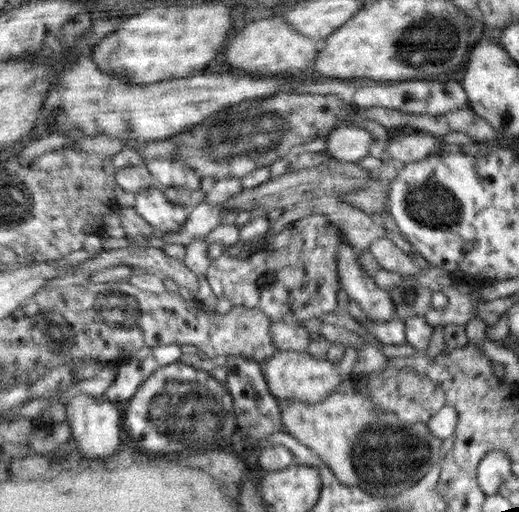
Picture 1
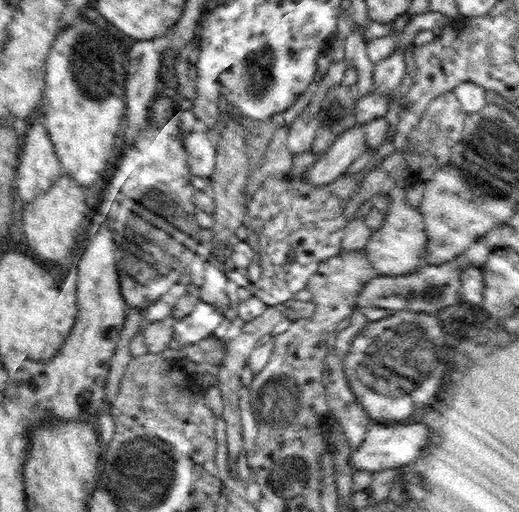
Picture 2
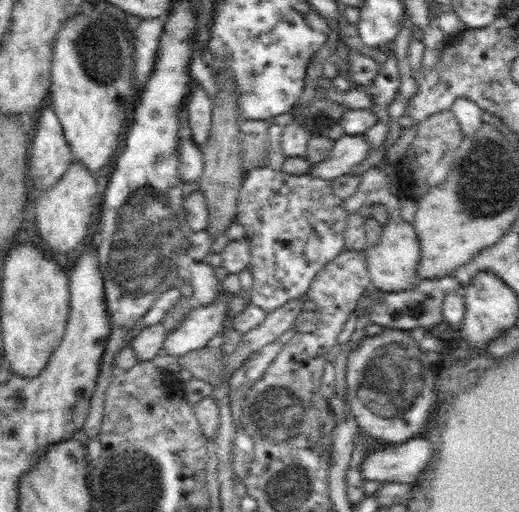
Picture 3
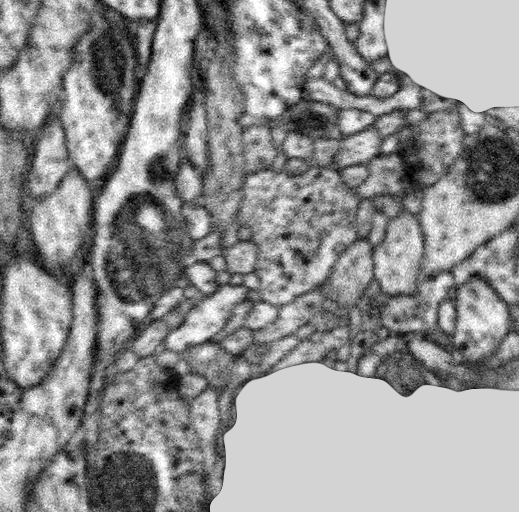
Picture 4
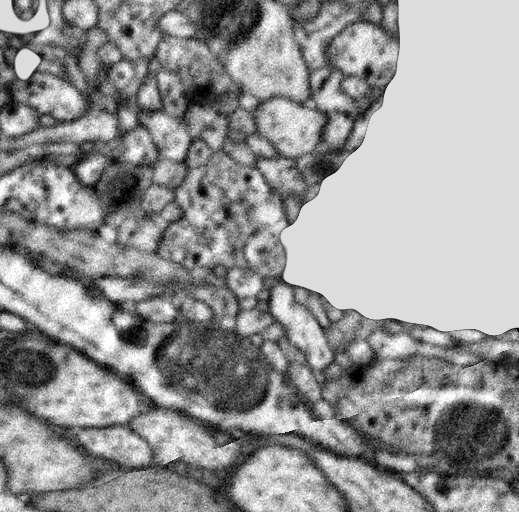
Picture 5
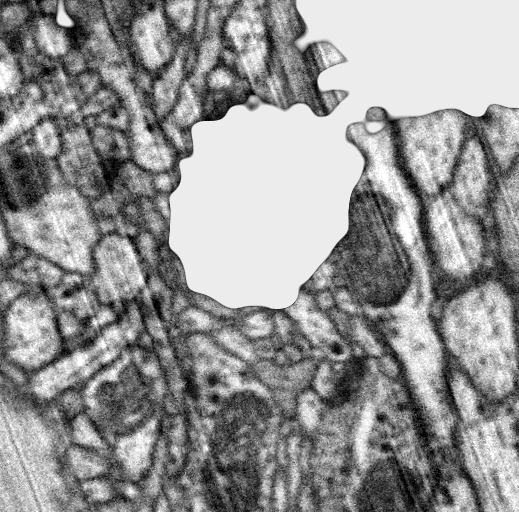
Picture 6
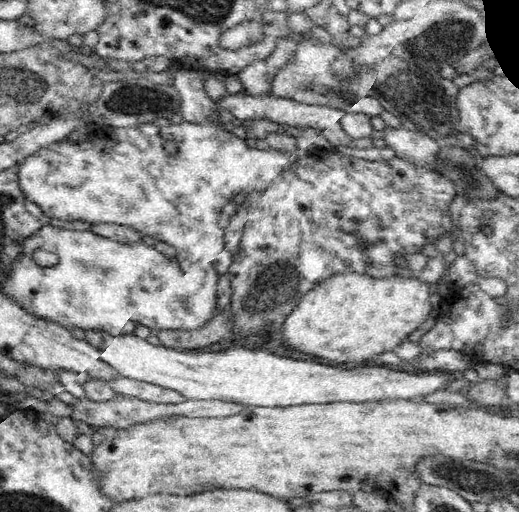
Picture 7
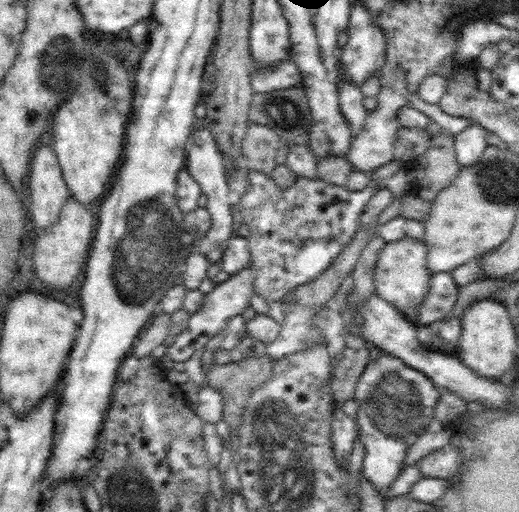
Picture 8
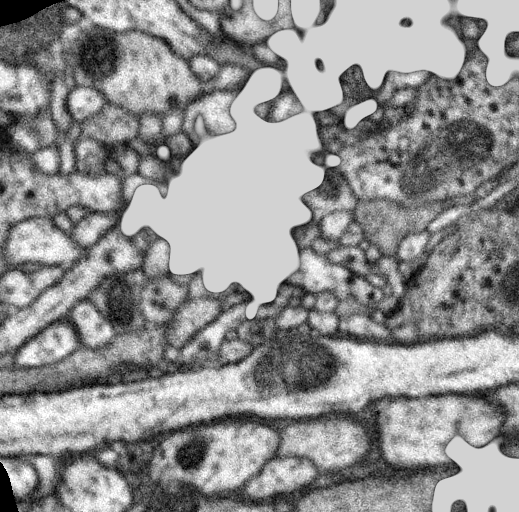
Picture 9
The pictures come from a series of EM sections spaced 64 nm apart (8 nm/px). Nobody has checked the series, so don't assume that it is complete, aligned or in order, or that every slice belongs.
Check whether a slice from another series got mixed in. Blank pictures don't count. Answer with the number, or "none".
7

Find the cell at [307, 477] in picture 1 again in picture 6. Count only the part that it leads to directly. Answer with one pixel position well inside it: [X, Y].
[31, 339]

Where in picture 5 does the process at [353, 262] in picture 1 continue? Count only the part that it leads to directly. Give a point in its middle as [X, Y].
[170, 134]

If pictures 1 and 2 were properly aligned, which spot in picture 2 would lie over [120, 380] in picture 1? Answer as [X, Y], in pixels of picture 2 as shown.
[345, 416]

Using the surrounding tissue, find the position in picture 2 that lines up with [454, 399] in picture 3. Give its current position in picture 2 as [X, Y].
[468, 381]

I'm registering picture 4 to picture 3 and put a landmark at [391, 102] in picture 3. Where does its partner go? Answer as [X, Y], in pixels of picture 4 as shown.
[394, 102]

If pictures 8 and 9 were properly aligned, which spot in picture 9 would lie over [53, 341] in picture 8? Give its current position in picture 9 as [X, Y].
[410, 417]

